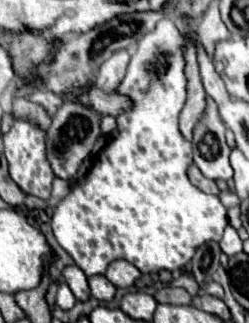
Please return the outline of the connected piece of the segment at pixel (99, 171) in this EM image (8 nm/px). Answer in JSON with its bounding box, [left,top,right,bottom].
[50,18,228,274]

